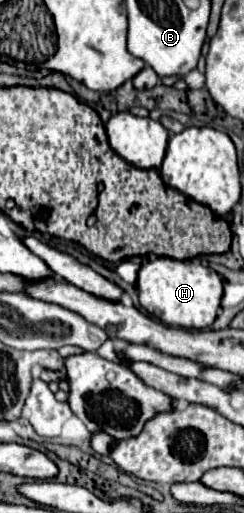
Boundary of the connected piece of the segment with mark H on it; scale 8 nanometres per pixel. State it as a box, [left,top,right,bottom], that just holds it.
[138,257,222,329]

